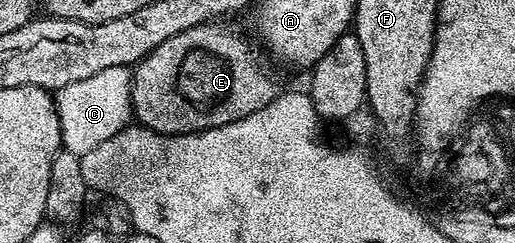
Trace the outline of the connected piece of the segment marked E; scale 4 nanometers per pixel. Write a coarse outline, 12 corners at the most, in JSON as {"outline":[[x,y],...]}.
{"outline":[[215,19],[133,66],[137,124],[211,129],[272,103],[267,54]]}

